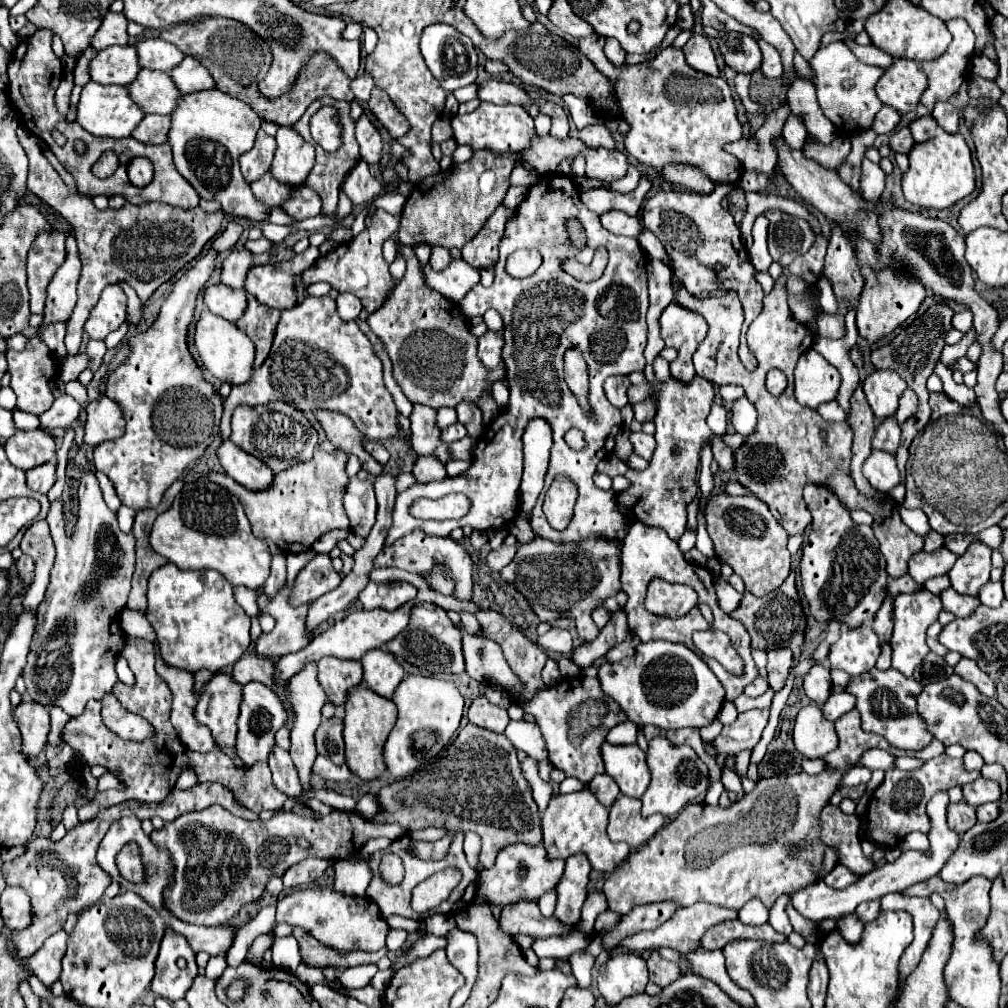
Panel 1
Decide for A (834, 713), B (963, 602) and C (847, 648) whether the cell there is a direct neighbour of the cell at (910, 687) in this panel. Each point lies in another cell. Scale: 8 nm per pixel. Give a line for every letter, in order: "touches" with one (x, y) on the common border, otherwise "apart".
A: touches (853, 695)
B: apart
C: touches (863, 672)

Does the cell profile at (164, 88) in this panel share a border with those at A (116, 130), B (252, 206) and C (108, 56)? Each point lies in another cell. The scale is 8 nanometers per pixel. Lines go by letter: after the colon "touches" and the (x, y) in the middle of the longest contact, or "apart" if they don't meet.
A: touches (135, 101)
B: touches (176, 106)
C: touches (136, 77)

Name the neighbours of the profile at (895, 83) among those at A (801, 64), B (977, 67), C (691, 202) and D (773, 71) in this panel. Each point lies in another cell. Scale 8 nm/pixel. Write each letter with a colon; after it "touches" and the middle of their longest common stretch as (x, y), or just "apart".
A: apart
B: apart
C: apart
D: apart

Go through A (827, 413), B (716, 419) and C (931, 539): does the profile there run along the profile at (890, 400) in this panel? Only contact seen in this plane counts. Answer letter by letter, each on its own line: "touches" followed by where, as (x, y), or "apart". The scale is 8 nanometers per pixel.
A: apart
B: apart
C: apart

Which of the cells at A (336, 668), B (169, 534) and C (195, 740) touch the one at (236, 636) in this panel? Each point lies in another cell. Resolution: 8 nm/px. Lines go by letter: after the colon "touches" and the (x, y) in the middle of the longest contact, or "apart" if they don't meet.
A: apart
B: touches (203, 569)
C: touches (171, 664)

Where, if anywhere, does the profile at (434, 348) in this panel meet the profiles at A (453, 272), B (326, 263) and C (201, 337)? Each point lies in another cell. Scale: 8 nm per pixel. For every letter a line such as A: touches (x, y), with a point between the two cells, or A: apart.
A: touches (434, 290)
B: touches (383, 302)
C: apart

